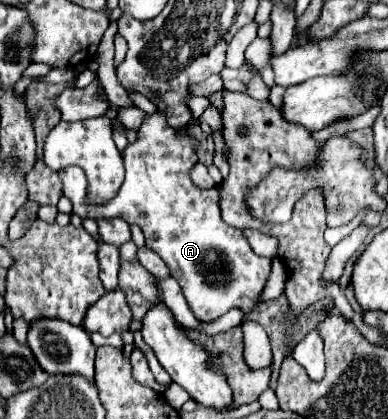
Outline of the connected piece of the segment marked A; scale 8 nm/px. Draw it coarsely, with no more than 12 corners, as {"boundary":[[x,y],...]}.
{"boundary":[[147,114],[125,182],[81,218],[139,224],[201,322],[261,304],[271,258],[221,220],[189,170],[197,140]]}

